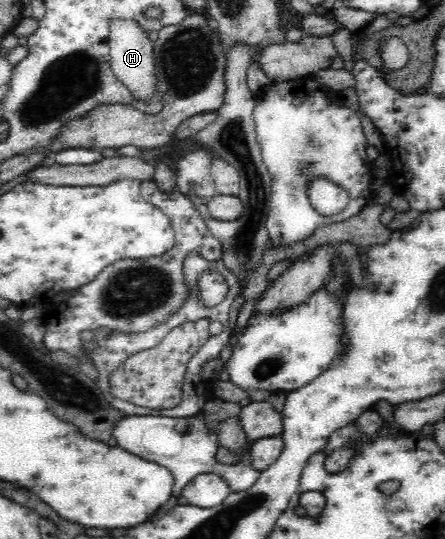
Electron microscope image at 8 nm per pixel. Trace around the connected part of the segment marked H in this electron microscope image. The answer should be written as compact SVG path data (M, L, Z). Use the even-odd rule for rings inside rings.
M115 20L110 22L109 53L111 69L118 80L126 85L135 100L142 104L157 99L157 84L155 64L153 61L154 47L148 39L148 33L137 25L137 22Z

